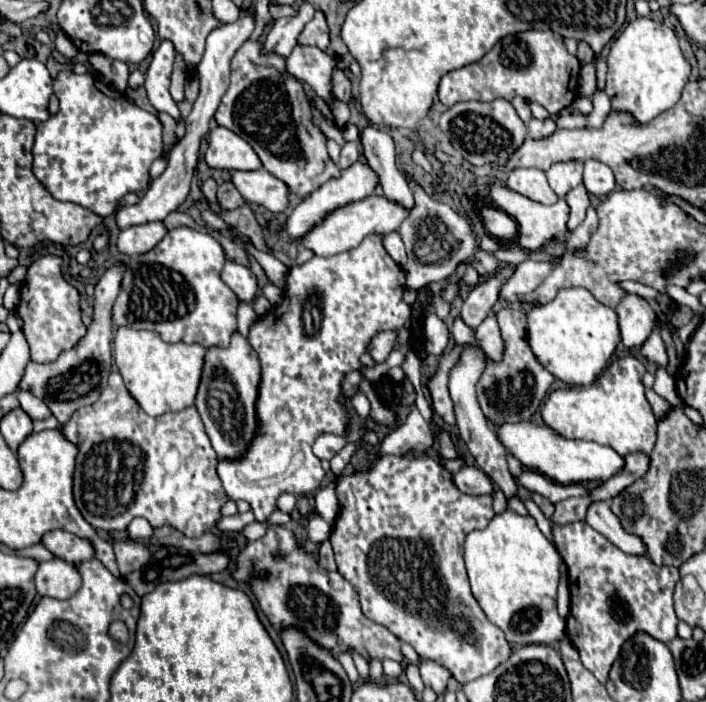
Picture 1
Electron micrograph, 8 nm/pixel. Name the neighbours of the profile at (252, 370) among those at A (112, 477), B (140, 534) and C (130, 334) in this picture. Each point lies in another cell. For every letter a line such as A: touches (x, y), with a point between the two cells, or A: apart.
A: touches (206, 431)
B: apart
C: touches (201, 375)

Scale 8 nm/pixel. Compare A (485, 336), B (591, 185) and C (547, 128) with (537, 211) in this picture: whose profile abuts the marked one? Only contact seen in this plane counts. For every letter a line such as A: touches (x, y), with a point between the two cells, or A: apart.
A: apart
B: apart
C: apart

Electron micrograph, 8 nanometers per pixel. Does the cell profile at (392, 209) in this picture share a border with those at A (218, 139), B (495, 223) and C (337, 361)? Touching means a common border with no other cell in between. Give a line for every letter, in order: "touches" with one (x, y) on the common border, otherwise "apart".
A: apart
B: apart
C: touches (351, 248)

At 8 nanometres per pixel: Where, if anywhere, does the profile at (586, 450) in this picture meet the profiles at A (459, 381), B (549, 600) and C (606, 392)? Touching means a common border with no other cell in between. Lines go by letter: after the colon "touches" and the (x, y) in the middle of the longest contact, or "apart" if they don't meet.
A: touches (498, 438)
B: apart
C: touches (582, 439)

